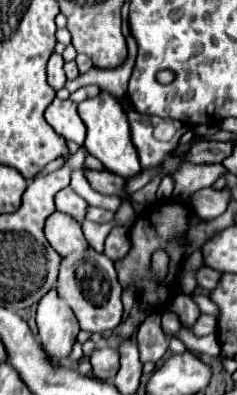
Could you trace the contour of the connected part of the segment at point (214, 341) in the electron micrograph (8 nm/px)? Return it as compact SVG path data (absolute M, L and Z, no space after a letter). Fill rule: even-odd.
M181 328L172 337L179 338L185 344L186 348L193 352L202 352L211 356L217 356L221 350L216 334L197 337L192 330Z

